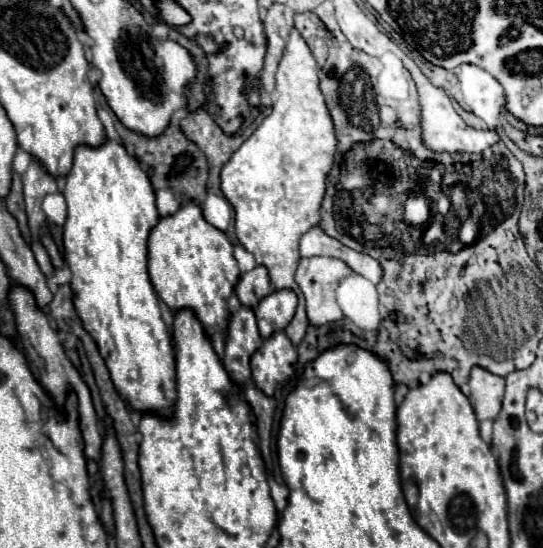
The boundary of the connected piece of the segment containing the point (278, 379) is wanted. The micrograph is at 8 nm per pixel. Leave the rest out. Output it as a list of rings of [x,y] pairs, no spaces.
[[[275,331],[263,345],[251,355],[251,377],[255,387],[265,395],[273,395],[279,383],[289,381],[295,375],[297,351],[283,331]]]

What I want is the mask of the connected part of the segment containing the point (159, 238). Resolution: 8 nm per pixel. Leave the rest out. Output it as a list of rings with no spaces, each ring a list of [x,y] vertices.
[[[191,199],[173,215],[161,217],[149,233],[147,251],[151,283],[169,309],[173,313],[185,307],[193,309],[209,335],[215,331],[225,333],[229,319],[227,303],[235,291],[241,271],[227,235],[205,221],[201,207]]]

